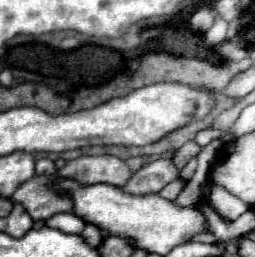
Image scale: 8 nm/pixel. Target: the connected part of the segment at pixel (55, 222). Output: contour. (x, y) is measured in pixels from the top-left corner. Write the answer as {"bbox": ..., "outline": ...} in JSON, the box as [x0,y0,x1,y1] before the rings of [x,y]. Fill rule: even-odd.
{"bbox":[46,213,85,234],"outline":[[[59,213],[54,215],[46,225],[68,234],[80,234],[85,227],[85,221],[70,213]]]}

